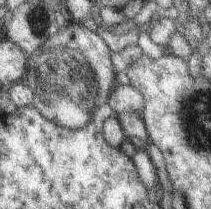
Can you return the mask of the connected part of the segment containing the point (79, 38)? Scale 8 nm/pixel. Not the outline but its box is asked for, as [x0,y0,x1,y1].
[26,22,116,129]

